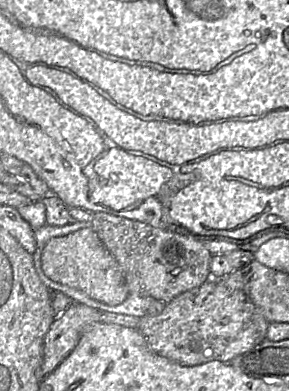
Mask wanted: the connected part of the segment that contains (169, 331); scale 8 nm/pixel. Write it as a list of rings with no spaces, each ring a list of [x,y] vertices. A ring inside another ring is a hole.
[[[210,278],[199,287],[181,293],[156,316],[145,315],[139,318],[136,329],[146,338],[148,347],[157,355],[184,366],[195,366],[210,361],[230,362],[233,358],[254,348],[266,339],[270,323],[247,295],[230,288],[222,281]]]

